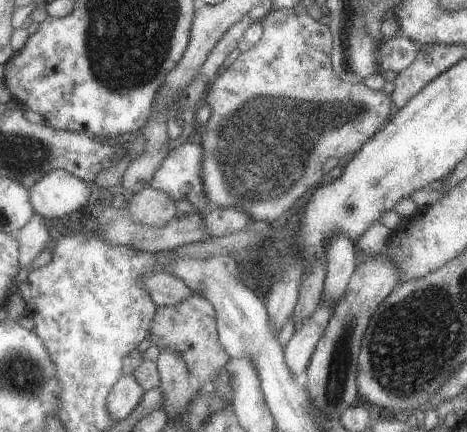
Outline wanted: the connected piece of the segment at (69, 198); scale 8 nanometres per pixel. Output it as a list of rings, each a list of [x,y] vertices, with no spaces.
[[[50,170],[30,188],[30,206],[34,214],[50,220],[62,220],[74,210],[86,210],[92,204],[84,180],[66,170]]]

